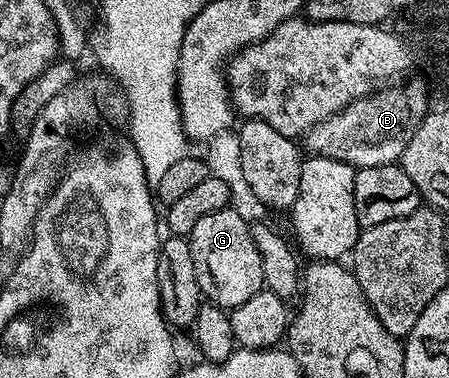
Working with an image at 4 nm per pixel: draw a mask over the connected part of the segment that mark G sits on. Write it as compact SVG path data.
M225 208L196 220L196 228L192 228L188 236L203 299L227 312L251 300L264 286L260 248L256 248L256 240L252 240L251 223L232 209Z

